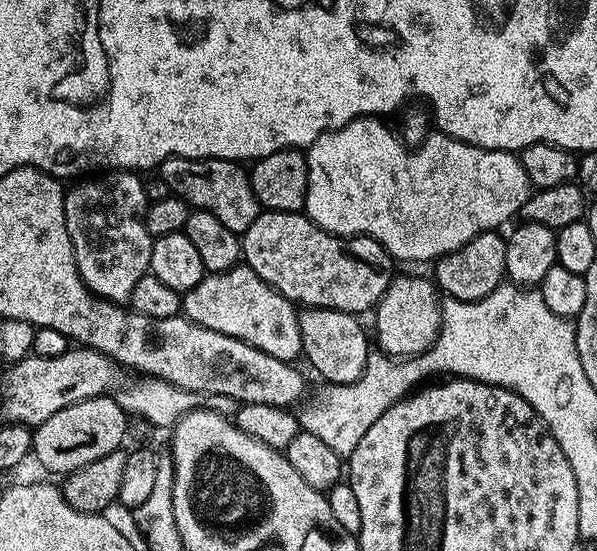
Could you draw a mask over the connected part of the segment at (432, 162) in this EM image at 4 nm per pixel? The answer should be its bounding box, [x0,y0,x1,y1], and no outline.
[305,117,533,263]

